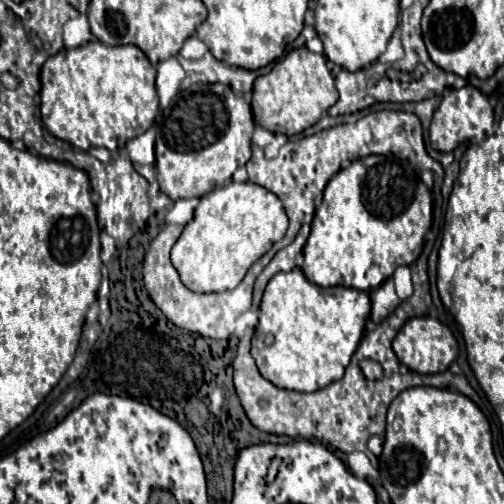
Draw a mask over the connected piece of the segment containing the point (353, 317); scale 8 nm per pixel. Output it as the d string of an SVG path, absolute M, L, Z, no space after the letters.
M294 268L290 272L278 272L264 290L264 298L260 304L260 322L252 338L252 358L256 360L260 374L274 386L296 392L316 392L344 376L344 370L350 364L350 358L362 338L370 311L371 300L368 292L346 286L322 288L308 282L300 268Z

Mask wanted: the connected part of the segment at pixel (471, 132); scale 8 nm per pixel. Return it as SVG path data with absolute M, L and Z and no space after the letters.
M464 86L460 90L450 90L450 92L434 112L430 124L430 146L438 152L452 152L466 140L484 140L486 136L494 133L494 111L486 95L476 90L474 86Z

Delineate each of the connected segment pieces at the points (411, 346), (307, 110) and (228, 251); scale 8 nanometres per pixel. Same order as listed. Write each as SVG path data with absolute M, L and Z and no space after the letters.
M422 316L422 318L410 318L402 326L402 330L396 334L396 338L392 342L392 350L398 356L398 360L402 364L406 364L410 370L414 370L418 374L436 374L436 372L448 370L448 366L456 360L458 342L448 326L444 326L438 320L432 320L428 316Z
M296 48L288 52L282 60L274 64L274 68L258 76L254 80L254 96L252 96L252 114L254 122L274 134L300 134L302 130L316 124L330 106L338 100L338 90L334 86L334 78L326 66L326 58L322 54L314 54L308 48Z
M228 182L226 186L216 188L200 198L200 204L194 210L194 218L186 224L178 242L172 248L172 264L178 270L182 284L192 292L232 290L242 282L248 268L262 254L266 254L274 242L284 238L286 228L288 228L288 216L276 194L254 182Z

